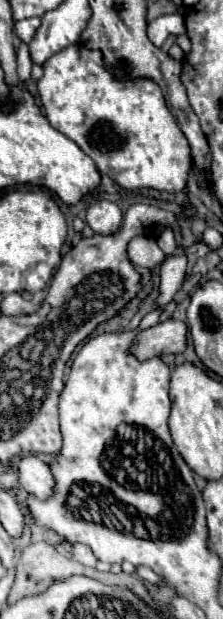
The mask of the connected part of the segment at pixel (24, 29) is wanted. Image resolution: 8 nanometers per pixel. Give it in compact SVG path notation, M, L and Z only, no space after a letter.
M30 17L30 19L22 19L22 21L16 21L16 35L24 41L24 43L30 43L32 37L36 35L36 29L40 27L40 19L38 17Z

